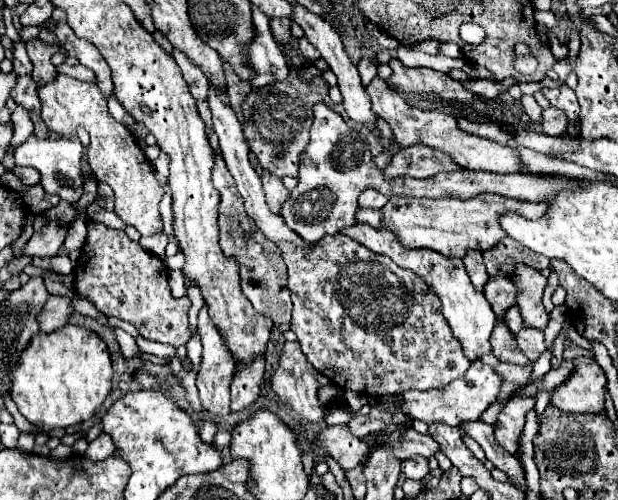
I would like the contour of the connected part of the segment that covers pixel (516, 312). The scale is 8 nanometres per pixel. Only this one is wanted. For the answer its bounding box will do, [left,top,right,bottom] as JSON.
[504,306,524,334]

